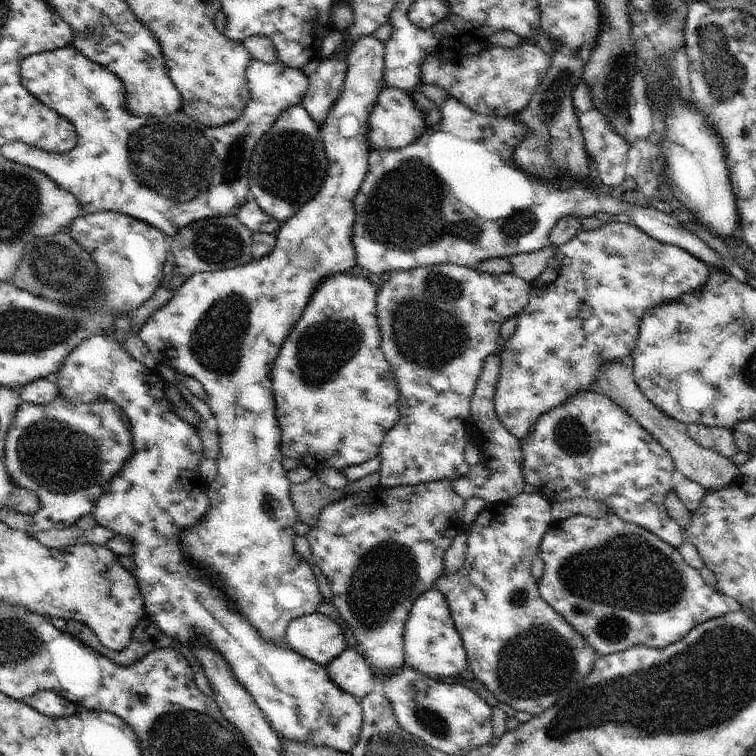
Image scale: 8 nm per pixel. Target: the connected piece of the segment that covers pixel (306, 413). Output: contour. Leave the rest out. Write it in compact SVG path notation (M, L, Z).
M351 272L332 274L314 291L300 320L273 362L275 415L281 430L283 456L298 460L314 473L324 468L344 470L378 456L387 432L398 422L400 390L382 350L376 307L380 288Z

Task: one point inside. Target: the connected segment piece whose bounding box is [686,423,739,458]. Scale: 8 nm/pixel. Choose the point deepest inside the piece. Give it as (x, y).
(719, 439)

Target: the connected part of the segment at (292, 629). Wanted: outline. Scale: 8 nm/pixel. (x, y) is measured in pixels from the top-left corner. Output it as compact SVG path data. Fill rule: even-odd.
M313 612L290 622L285 642L298 654L323 667L350 648L340 625L324 612Z

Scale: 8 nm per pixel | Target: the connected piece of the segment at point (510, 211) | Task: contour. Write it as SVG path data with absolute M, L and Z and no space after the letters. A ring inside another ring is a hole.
M446 97L446 102L442 106L441 116L443 121L436 126L426 127L424 134L412 142L410 146L402 148L402 150L372 150L369 152L368 161L368 172L366 173L366 178L362 181L360 190L354 198L354 210L356 210L356 218L354 218L354 228L352 230L352 242L354 242L354 250L356 251L356 264L366 268L370 272L376 274L384 274L384 272L398 272L404 270L414 270L418 267L434 266L440 263L455 264L460 266L465 266L476 270L482 262L486 260L492 260L493 258L509 258L512 259L517 254L522 253L532 253L550 246L550 232L554 228L554 224L558 221L558 218L564 218L564 216L580 216L580 218L597 216L600 212L604 212L606 217L611 217L616 214L628 214L632 218L635 225L646 232L648 236L660 240L660 242L674 244L690 252L692 256L696 256L709 266L709 268L718 268L718 270L725 270L724 264L721 261L721 257L710 249L708 245L702 241L698 236L694 235L687 228L684 228L678 220L672 218L669 214L658 210L652 206L648 208L640 208L640 206L634 206L634 204L626 204L624 200L620 198L614 198L614 196L600 196L595 190L590 190L586 188L584 182L576 182L575 177L570 176L570 174L564 174L560 178L556 178L556 182L546 182L546 180L540 180L540 178L532 178L532 174L524 172L516 161L514 160L514 151L518 148L522 141L526 140L526 126L522 122L518 122L514 115L512 116L490 116L483 115L466 108L464 104L458 102L457 98Z

